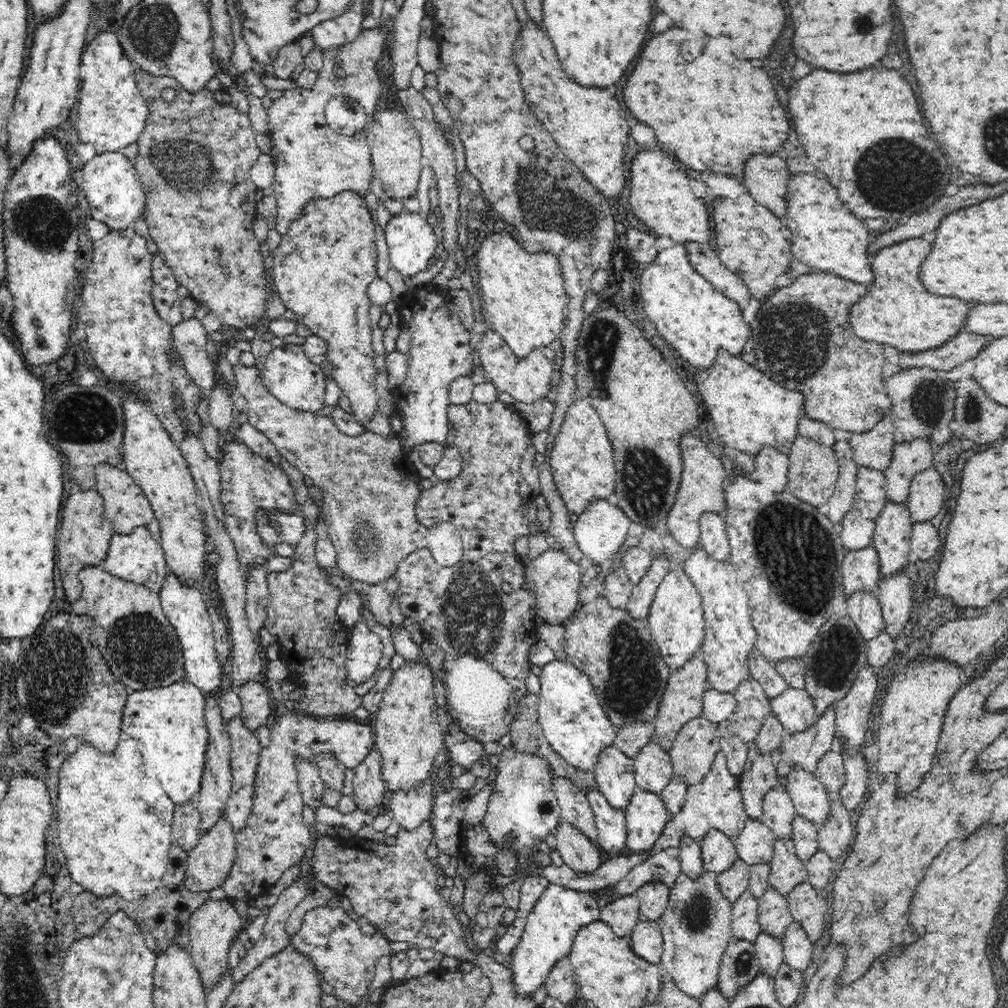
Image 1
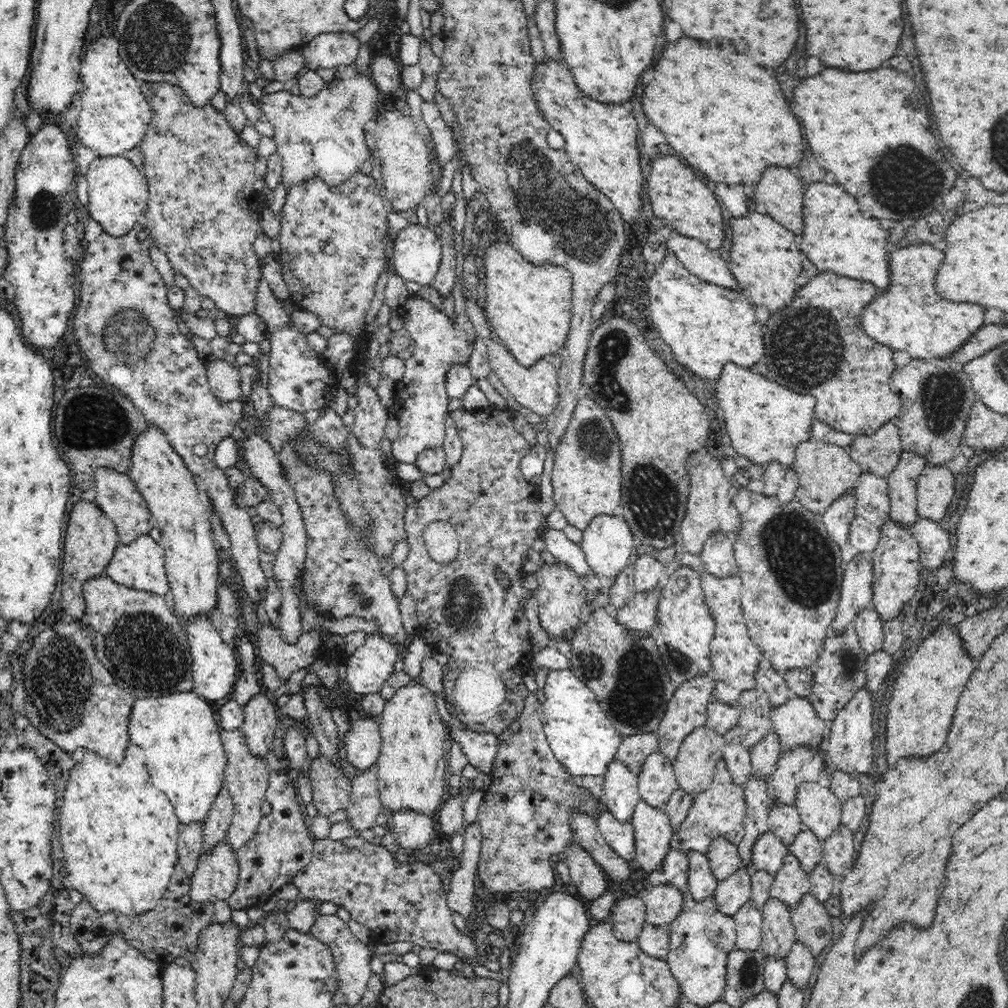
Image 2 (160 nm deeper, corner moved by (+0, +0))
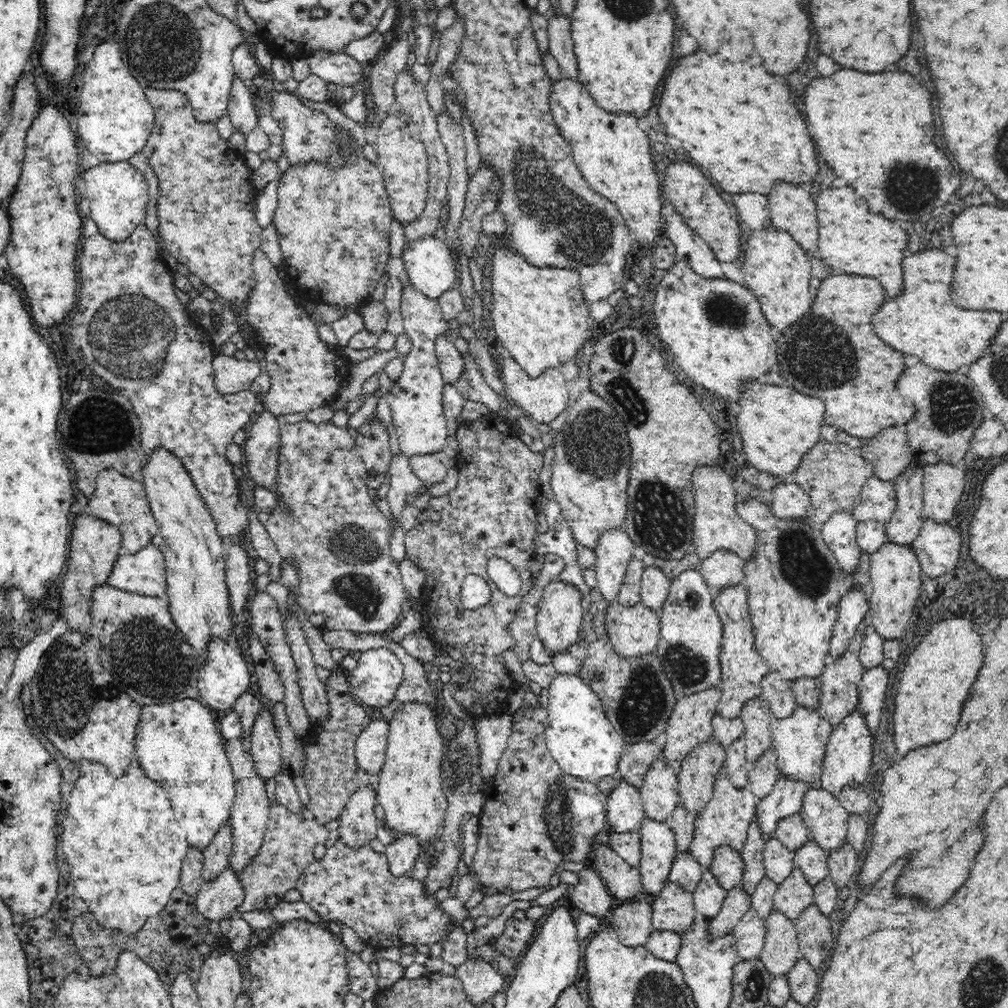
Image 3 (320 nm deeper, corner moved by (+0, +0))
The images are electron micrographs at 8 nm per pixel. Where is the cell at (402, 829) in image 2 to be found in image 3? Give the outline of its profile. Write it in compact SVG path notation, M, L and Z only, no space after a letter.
M411 834L394 836L392 843L385 848L385 855L394 875L406 874L414 868L418 858L426 856L419 840Z

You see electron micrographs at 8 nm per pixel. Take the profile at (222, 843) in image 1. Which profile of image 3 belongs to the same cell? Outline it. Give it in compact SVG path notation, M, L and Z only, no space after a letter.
M229 866L199 886L196 908L200 914L216 922L238 915L238 906L245 894L239 875Z

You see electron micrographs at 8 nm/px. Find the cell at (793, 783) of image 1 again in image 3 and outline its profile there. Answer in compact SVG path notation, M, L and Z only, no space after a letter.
M815 785L805 792L799 815L808 825L812 839L827 854L838 850L847 840L849 812L835 794L820 786Z

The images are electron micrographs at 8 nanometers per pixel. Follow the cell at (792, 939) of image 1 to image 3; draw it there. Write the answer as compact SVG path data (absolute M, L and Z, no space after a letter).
M802 956L796 959L795 966L787 974L791 998L806 1007L818 994L818 974Z

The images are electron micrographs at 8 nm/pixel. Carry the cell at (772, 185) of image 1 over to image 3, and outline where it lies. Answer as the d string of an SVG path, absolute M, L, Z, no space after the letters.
M778 182L771 185L766 198L770 224L793 236L804 251L817 251L818 219L812 196L802 186Z

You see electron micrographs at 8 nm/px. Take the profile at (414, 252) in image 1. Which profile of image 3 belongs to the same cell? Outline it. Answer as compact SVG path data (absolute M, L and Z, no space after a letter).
M429 235L411 239L401 256L411 284L438 301L458 280L457 264L446 241Z

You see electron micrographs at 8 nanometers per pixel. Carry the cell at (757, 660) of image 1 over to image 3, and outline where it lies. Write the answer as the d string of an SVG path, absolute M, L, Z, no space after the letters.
M768 672L761 682L761 697L769 702L775 718L786 718L798 707L790 682L777 672Z

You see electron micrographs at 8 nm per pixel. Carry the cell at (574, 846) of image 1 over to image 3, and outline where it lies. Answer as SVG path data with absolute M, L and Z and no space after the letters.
M586 863L578 876L579 881L570 894L571 904L575 906L577 913L585 912L601 920L609 918L611 909L614 908L612 894L594 866Z

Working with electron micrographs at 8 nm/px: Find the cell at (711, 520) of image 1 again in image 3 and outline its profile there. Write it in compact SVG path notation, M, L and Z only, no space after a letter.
M716 550L700 563L700 574L706 584L715 592L723 587L734 586L743 579L742 560L729 550Z

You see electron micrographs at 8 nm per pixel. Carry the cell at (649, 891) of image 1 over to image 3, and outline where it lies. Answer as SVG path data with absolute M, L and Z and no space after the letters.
M668 881L651 902L651 921L655 930L680 933L698 918L693 903L693 893L684 890L678 883Z

